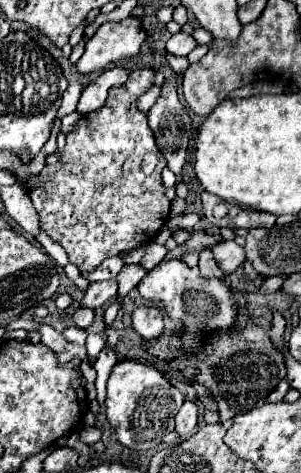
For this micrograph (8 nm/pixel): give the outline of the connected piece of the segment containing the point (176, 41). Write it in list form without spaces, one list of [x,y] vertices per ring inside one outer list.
[[[180,31],[180,33],[176,33],[176,35],[172,35],[172,37],[168,39],[166,51],[172,53],[172,55],[188,55],[196,45],[198,45],[198,43],[194,41],[192,35]]]

